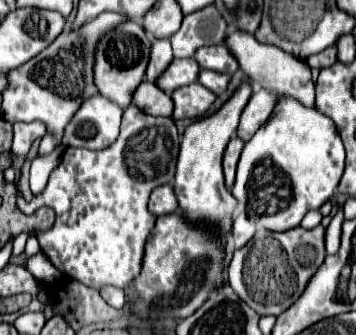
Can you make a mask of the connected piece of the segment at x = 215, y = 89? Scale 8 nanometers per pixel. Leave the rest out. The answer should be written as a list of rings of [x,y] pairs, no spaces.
[[[201,70],[201,74],[197,76],[197,80],[199,80],[199,84],[203,84],[213,94],[225,92],[225,88],[229,84],[229,76],[227,74],[217,74],[213,70]]]

